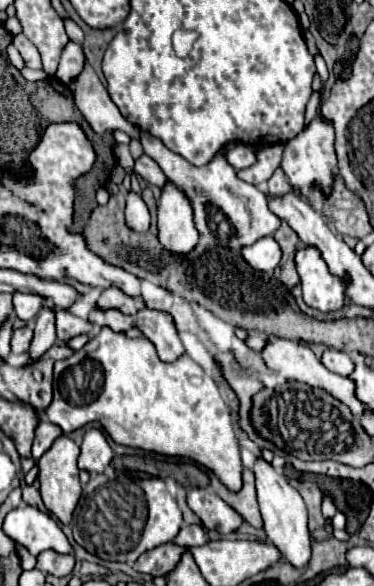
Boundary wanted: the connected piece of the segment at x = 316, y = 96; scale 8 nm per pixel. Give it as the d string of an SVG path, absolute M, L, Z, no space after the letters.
M320 91L313 92L306 106L304 128L308 125L308 122L310 122L310 120L312 120L312 118L316 116L320 102L321 92Z

